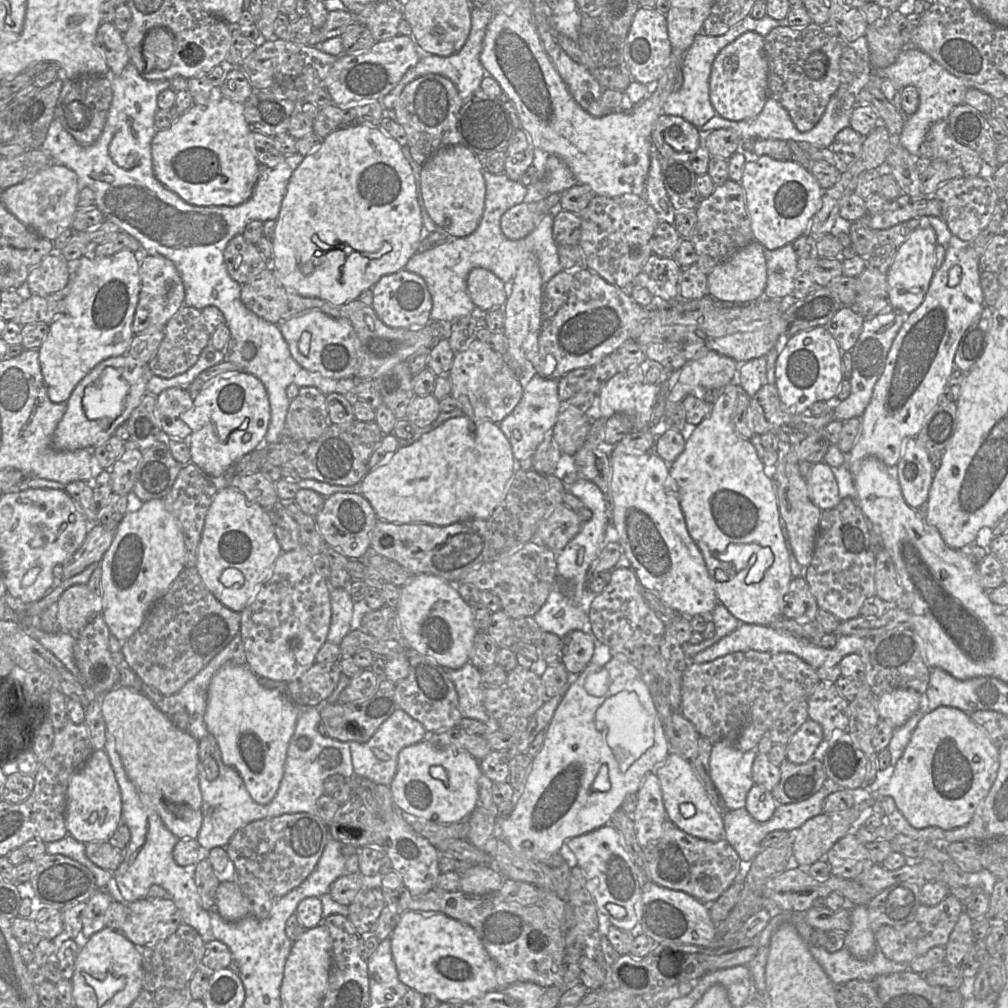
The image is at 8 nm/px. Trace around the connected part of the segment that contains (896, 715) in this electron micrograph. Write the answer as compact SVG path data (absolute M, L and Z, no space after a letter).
M908 689L892 690L879 695L877 704L880 719L889 722L896 730L903 726L911 716L919 711L921 708L921 694Z

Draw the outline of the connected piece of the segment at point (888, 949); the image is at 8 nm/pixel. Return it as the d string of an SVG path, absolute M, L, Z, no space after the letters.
M948 894L936 906L920 904L912 921L901 927L881 926L874 932L877 948L896 963L910 964L915 958L924 955L932 947L945 947L960 914L963 912L962 902L953 894Z

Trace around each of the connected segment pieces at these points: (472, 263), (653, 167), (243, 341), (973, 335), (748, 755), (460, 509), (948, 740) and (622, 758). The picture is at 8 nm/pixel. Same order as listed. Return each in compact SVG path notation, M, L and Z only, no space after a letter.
M484 170L483 177L486 196L484 212L478 227L466 237L451 239L423 252L417 252L405 267L409 272L421 276L426 282L432 298L430 317L433 321L452 323L455 319L471 315L475 305L468 293L467 277L473 268L487 269L505 284L514 279L517 269L527 258L527 254L534 254L544 285L562 270L557 251L558 245L553 238L554 216L546 215L540 224L523 239L506 238L500 227L501 216L511 207L524 202L527 188L520 181L509 179L504 172L495 175Z
M651 150L650 167L645 181L644 197L655 210L659 221L674 224L674 210L664 187L661 174L661 158Z
M128 62L122 73L111 75L113 98L108 111L107 120L99 138L91 145L81 145L54 118L50 123L45 141L41 148L48 152L53 162L62 164L73 170L78 177L81 190L89 187L94 192L95 205L101 211L105 221L114 223L120 231L133 236L147 255L161 255L170 260L178 271L185 289L184 304L199 309L215 306L222 312L230 337L235 340L235 347L226 360L239 369L257 377L264 385L270 404L270 421L265 436L267 444L281 441L285 428L287 411L290 401L287 397L287 387L295 384L299 388L312 386L319 389L325 396L336 392L346 395L355 386L354 378L335 380L324 377L318 372L310 372L300 366L291 356L278 325L258 317L241 301L241 285L233 280L224 262L224 249L231 238L242 234L246 225L253 220L265 222L276 220L287 188L288 181L303 160L302 155L288 155L273 168L261 168L258 181L252 195L237 206L196 206L184 201L176 193L166 188L155 176L152 165L151 141L157 132L154 126L154 116L158 110L158 94L170 88L170 80L149 81L144 79L132 62Z
M984 306L959 342L954 364L964 374L967 374L975 366L985 352L991 326L991 315L991 307Z
M716 742L710 755L710 776L726 810L744 808L747 794L755 784L753 762L756 750L742 752L727 742Z
M463 414L444 421L413 444L400 446L385 464L366 474L361 482L361 495L369 501L377 518L386 522L446 526L470 519L488 520L503 501L516 469L511 444L499 424L483 421L476 425Z
M940 706L923 715L886 787L878 794L893 798L896 806L916 829L937 827L952 830L968 825L979 804L989 794L1000 766L999 747L971 716L957 708Z
M615 655L612 656L605 666L598 666L590 662L580 674L571 678L568 689L547 728L544 744L532 761L525 790L511 815L508 818L501 818L498 813L497 816L497 806L492 800L492 786L494 783L484 774L482 774L478 780L479 807L495 813L499 836L503 838L515 852L527 859L543 861L560 852L564 843L571 838L592 832L602 826L610 824L612 816L620 810L626 795L638 792L644 777L648 773L655 771L655 769L667 759L669 754L668 739L658 715L649 685L644 681L640 671L633 666L625 656Z

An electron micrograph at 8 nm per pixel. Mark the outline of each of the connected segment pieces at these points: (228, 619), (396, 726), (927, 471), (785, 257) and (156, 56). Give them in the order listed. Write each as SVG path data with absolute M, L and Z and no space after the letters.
M196 566L184 567L167 593L147 612L142 625L125 641L121 653L142 682L163 695L177 694L239 633L240 613L224 606L203 584Z
M398 707L394 713L381 724L378 730L366 743L349 742L354 775L371 780L375 784L390 786L396 771L399 752L410 745L427 739L424 726Z
M918 437L906 441L899 463L893 469L905 502L922 511L929 497L935 469Z
M792 244L775 250L765 249L767 283L763 297L776 300L789 300L798 274L798 256Z
M164 27L150 29L143 42L143 57L150 71L166 70L172 63L175 52L175 37Z

